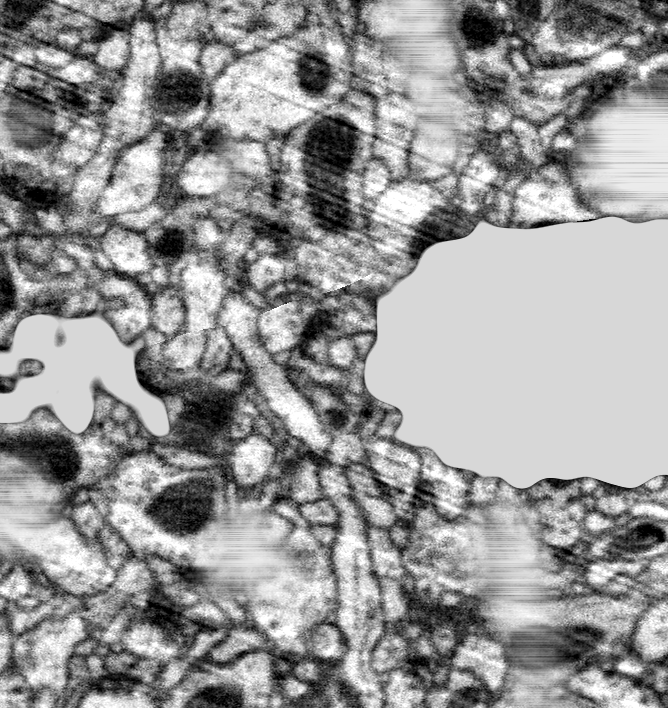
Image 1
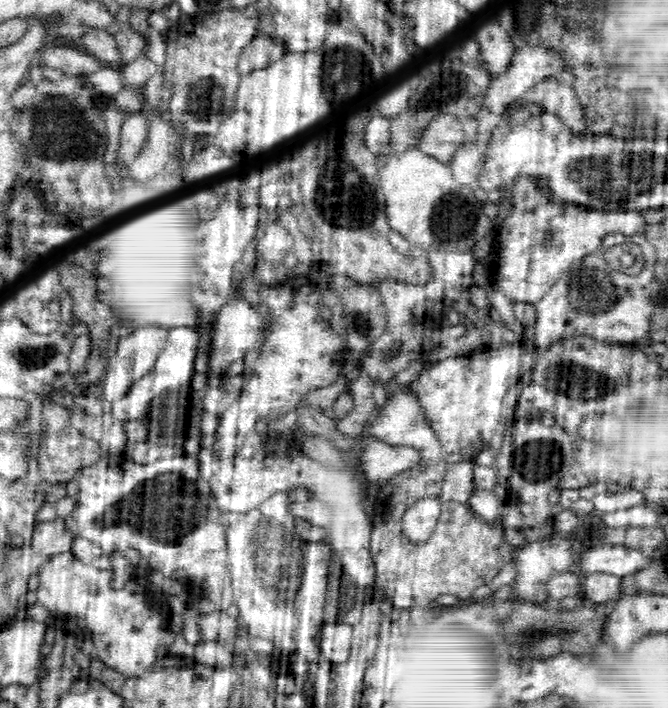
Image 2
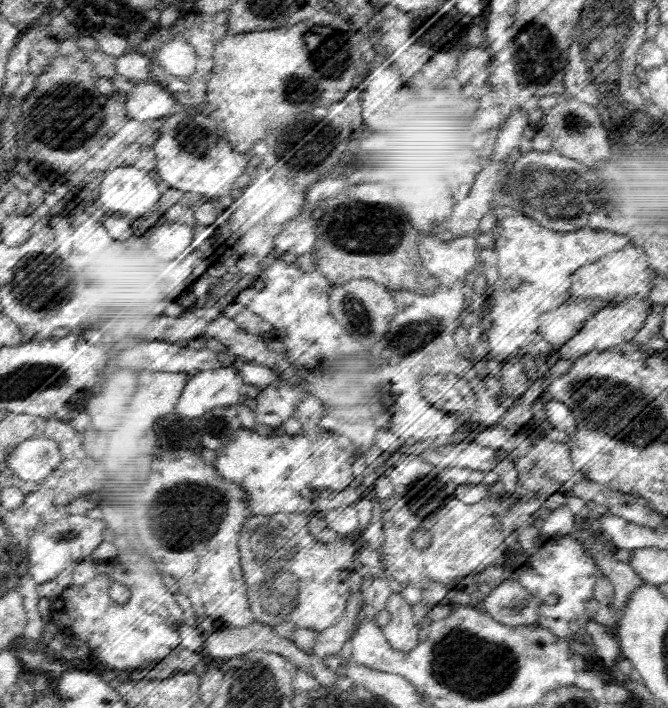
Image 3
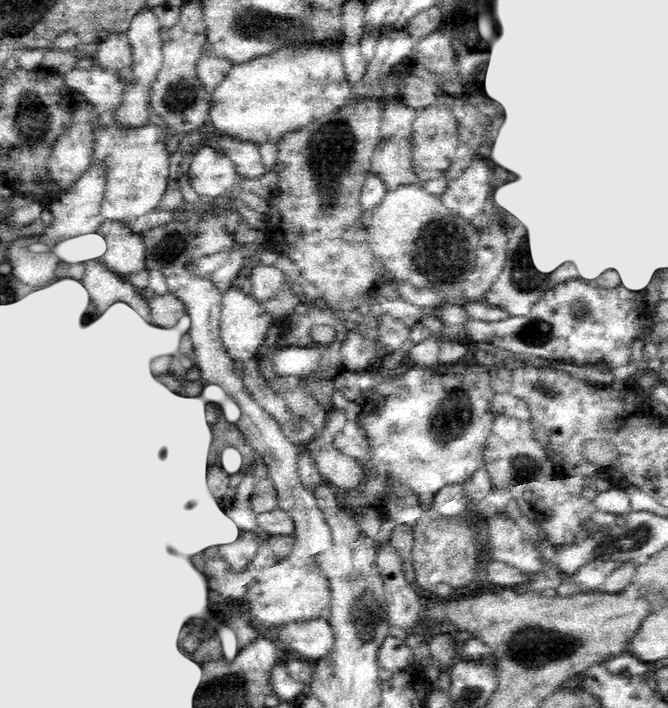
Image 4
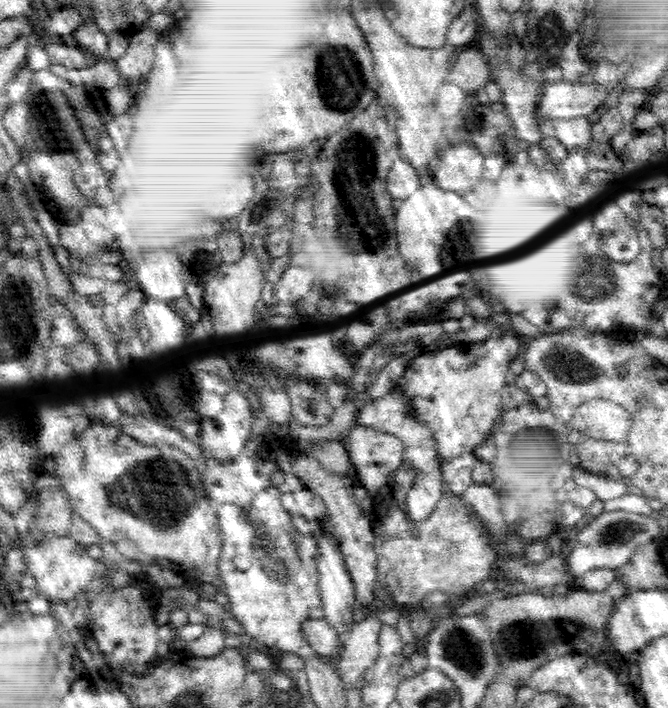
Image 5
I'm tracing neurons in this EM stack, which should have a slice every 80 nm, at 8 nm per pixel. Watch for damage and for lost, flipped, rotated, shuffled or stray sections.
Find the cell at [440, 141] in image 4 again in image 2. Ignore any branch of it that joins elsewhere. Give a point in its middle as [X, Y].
[441, 141]

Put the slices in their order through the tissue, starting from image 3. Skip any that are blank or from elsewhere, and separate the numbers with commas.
3, 2, 5, 1, 4

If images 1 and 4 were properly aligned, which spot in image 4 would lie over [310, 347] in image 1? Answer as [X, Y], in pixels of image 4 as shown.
[271, 358]

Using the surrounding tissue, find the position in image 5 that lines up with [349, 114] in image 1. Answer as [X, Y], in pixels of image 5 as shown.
[375, 126]

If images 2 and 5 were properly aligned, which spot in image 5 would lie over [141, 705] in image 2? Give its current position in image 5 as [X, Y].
[141, 702]

